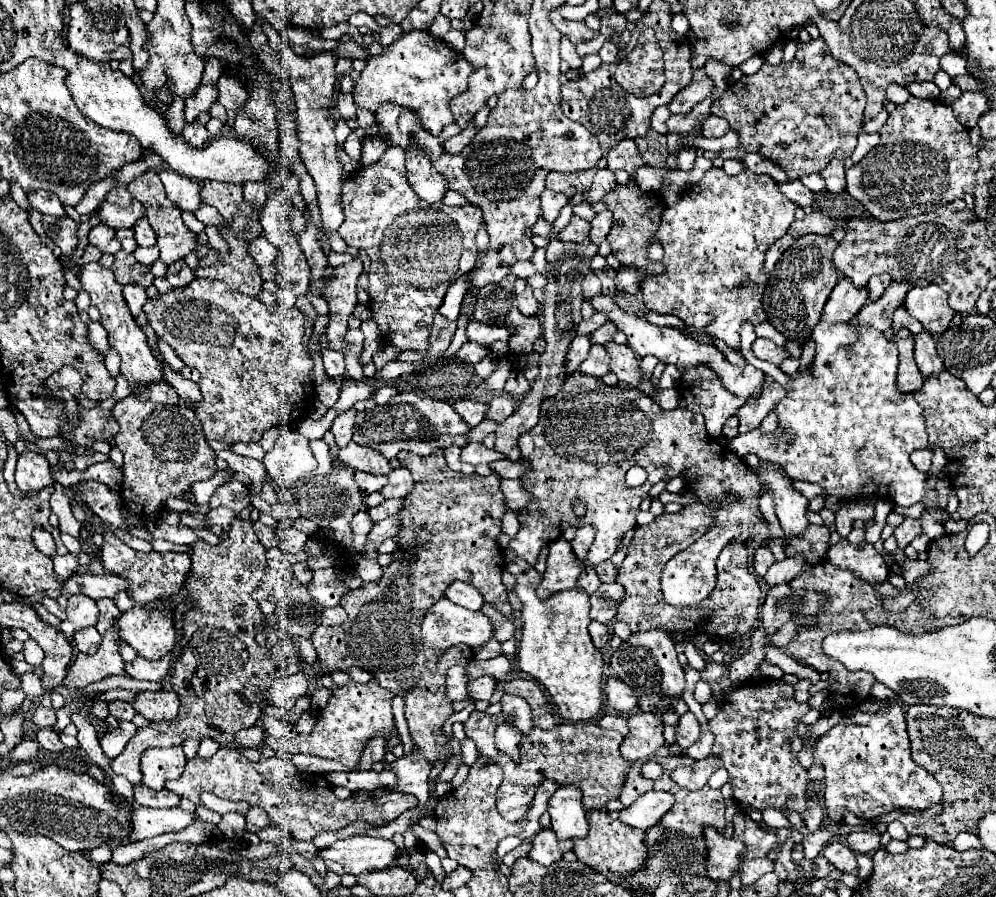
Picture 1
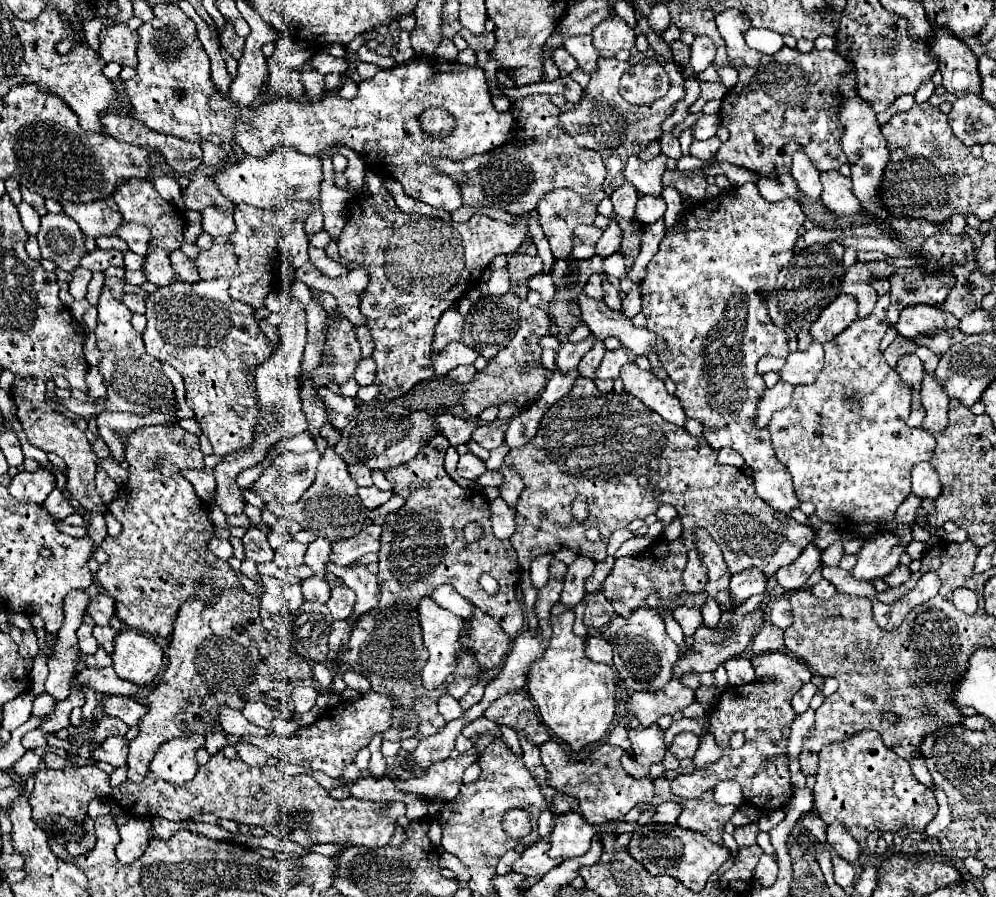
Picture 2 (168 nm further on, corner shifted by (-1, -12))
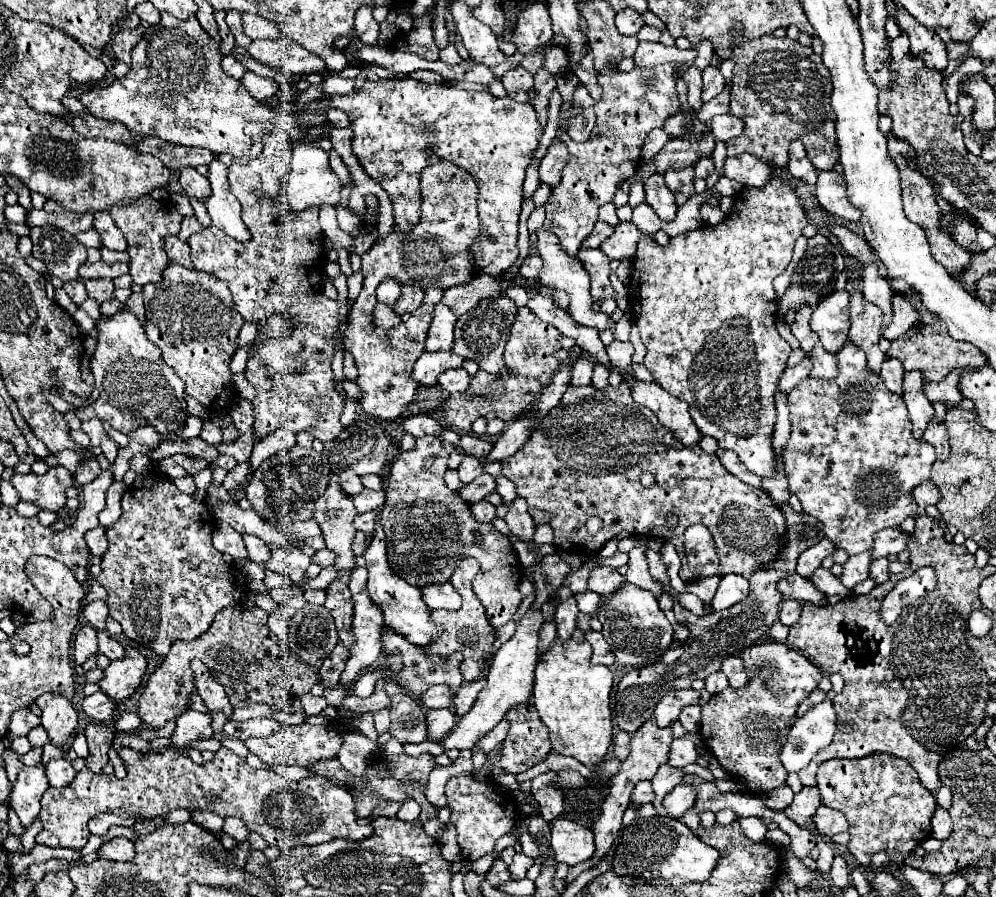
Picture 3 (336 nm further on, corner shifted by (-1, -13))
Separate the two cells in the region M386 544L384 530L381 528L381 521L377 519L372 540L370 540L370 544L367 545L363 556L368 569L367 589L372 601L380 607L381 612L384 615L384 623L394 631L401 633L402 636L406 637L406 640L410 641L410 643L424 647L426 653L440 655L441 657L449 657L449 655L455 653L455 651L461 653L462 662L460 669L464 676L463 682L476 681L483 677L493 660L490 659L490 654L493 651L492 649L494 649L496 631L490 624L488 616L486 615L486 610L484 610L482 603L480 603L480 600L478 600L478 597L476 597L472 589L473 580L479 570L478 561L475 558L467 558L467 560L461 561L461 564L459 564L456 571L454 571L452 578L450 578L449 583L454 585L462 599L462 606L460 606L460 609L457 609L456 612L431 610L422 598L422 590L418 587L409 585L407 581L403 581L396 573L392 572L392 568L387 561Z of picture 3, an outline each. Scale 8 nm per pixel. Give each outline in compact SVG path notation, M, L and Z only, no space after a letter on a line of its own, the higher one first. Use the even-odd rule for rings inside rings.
M377 519L373 531L372 540L364 551L363 556L366 561L368 571L367 589L372 601L379 605L384 615L384 623L394 631L401 633L414 645L426 647L438 639L444 627L441 624L435 624L431 616L431 609L428 608L422 598L422 590L418 587L409 585L407 581L403 581L396 573L392 572L387 561L387 547L385 534L381 528L381 521Z
M467 558L467 560L461 561L461 564L454 571L449 583L452 583L455 589L458 590L462 599L462 606L456 612L431 610L433 621L435 624L443 625L444 632L432 644L424 647L426 653L440 655L441 657L449 657L455 651L461 653L462 662L460 669L464 676L463 682L476 681L485 675L493 660L490 659L490 654L496 641L495 628L490 624L486 610L484 610L482 603L480 603L472 589L473 580L479 570L478 565L478 561L475 558Z

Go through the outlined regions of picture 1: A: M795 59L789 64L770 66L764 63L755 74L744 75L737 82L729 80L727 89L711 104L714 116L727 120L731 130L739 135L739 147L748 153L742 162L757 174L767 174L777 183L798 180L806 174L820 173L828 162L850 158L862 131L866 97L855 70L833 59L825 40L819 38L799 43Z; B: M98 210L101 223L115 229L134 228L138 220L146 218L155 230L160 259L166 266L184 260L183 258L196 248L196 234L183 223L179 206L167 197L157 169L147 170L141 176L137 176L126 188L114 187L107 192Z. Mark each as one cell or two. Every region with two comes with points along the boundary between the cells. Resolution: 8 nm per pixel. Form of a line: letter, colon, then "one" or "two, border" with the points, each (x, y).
A: two, border (748, 153), (756, 152), (772, 159), (786, 173), (789, 180)
B: two, border (127, 187), (126, 189), (145, 209), (146, 217)

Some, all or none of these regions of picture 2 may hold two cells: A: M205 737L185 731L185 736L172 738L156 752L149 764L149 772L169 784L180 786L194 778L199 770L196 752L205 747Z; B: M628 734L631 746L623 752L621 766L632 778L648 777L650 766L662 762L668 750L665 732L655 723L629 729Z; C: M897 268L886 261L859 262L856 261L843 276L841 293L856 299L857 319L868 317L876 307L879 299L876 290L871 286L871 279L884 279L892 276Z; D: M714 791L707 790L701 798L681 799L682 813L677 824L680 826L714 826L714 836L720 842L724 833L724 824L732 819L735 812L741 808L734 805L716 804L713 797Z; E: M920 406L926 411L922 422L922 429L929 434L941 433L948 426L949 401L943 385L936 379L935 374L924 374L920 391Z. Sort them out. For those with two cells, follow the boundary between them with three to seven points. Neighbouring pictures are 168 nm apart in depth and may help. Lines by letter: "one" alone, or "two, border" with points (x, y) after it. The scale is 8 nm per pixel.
A: one
B: one
C: one
D: one
E: one

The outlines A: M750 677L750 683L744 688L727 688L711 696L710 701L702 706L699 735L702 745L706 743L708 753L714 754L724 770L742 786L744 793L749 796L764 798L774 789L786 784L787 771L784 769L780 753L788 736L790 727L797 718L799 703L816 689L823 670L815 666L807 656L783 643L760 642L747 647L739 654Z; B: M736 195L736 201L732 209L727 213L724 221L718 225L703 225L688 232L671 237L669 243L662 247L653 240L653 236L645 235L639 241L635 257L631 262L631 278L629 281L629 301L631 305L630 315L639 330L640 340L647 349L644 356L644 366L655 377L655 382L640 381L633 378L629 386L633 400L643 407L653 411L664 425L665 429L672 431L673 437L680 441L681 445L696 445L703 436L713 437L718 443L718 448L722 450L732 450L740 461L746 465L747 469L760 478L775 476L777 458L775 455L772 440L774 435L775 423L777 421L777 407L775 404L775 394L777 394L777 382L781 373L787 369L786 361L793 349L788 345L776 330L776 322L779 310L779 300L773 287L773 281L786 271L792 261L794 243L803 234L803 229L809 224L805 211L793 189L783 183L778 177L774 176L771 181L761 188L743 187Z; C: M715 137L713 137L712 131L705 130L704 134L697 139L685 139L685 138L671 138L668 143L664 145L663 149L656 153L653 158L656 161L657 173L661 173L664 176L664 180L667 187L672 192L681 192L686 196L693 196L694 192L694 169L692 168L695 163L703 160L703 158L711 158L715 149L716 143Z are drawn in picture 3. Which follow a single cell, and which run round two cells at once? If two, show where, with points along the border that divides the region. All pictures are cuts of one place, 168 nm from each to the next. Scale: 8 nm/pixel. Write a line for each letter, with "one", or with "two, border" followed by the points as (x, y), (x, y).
A: one
B: two, border (655, 382), (688, 405), (689, 415), (703, 435)
C: two, border (691, 166), (669, 168), (663, 174)

